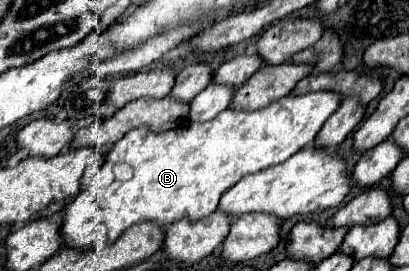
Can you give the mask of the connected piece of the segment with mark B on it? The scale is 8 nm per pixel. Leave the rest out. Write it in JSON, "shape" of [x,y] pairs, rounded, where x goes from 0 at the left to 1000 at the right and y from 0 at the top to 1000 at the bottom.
{"shape":[[[780,332],[780,339],[760,339],[760,347],[731,347],[731,354],[702,347],[702,354],[692,354],[687,369],[672,369],[667,384],[658,384],[658,391],[648,391],[648,399],[638,399],[638,406],[619,406],[619,413],[609,413],[609,406],[579,406],[579,399],[555,399],[555,406],[545,406],[540,421],[531,421],[521,443],[506,443],[506,450],[467,450],[467,458],[457,458],[457,465],[447,465],[447,472],[428,472],[428,480],[408,480],[408,487],[374,487],[374,480],[364,480],[359,465],[340,465],[340,472],[311,487],[311,494],[267,554],[257,605],[242,620],[242,635],[237,635],[237,649],[227,657],[227,672],[218,679],[218,694],[208,694],[208,701],[159,768],[159,804],[154,804],[154,834],[149,834],[149,871],[154,871],[154,886],[159,886],[159,908],[169,908],[169,915],[188,915],[188,908],[193,908],[193,923],[222,923],[227,908],[237,915],[237,908],[252,908],[257,893],[276,900],[311,841],[320,841],[325,827],[340,827],[340,819],[384,819],[389,834],[413,834],[413,827],[423,827],[423,819],[433,819],[433,812],[447,812],[447,804],[457,804],[457,812],[491,812],[491,804],[511,797],[516,782],[531,775],[531,753],[535,753],[540,723],[545,723],[560,694],[570,694],[594,649],[623,642],[623,635],[648,627],[648,620],[672,613],[672,605],[687,605],[687,598],[697,598],[707,576],[716,576],[721,561],[731,561],[736,546],[746,546],[751,531],[760,531],[760,524],[775,509],[775,494],[780,494],[785,465],[795,458],[795,443],[800,443],[829,391],[834,391],[834,347],[809,339],[809,332]]]}

